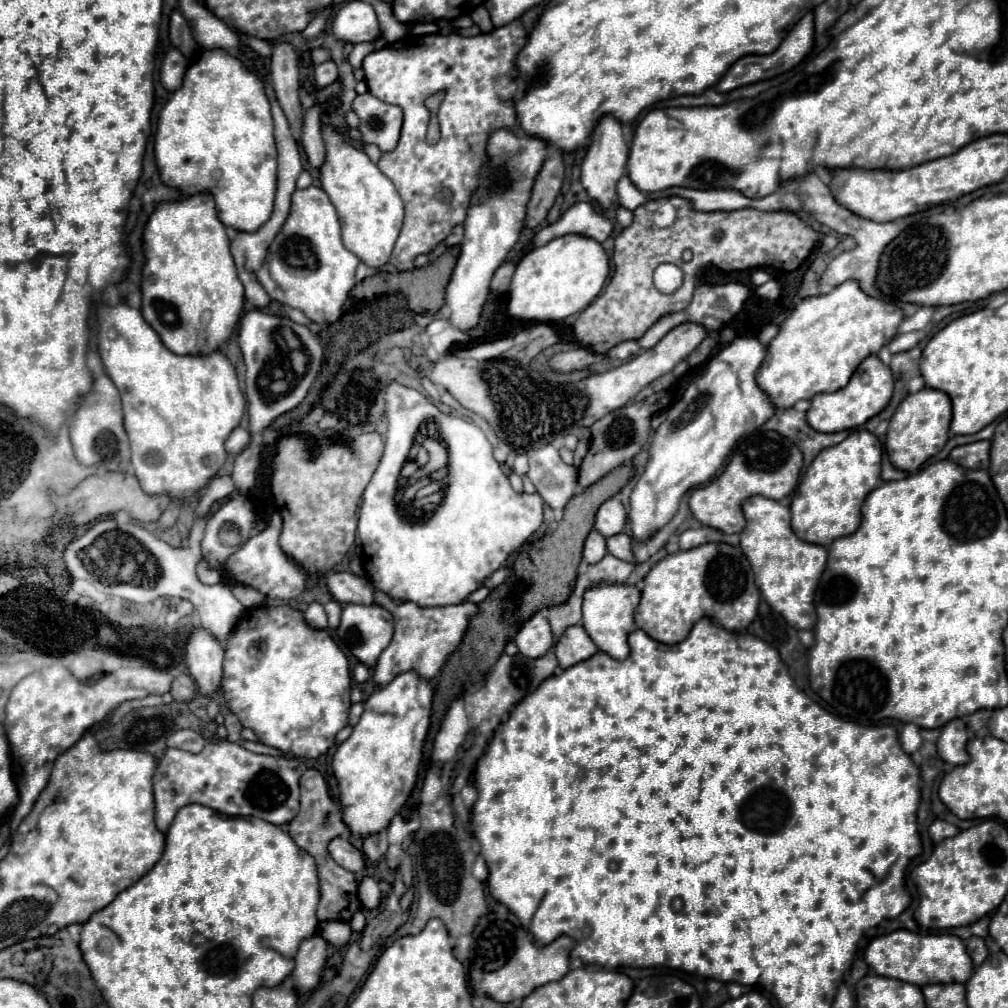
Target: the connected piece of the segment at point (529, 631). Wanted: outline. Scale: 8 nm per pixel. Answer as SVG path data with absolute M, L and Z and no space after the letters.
M542 613L532 615L532 619L528 619L522 625L522 629L518 631L514 641L520 649L520 653L530 659L544 655L552 647L552 633L550 633L548 619L542 617Z

